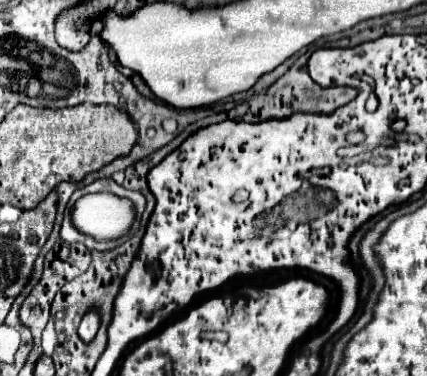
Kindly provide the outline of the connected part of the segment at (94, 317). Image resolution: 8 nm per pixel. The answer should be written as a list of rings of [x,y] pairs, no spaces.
[[[90,308],[90,310],[82,316],[81,322],[77,328],[81,340],[88,344],[88,342],[96,336],[98,326],[100,326],[100,310],[98,310],[98,308]]]

